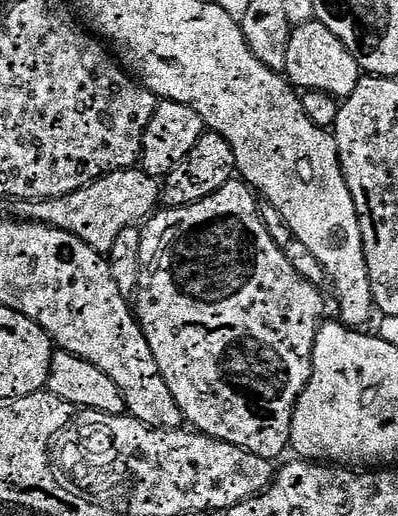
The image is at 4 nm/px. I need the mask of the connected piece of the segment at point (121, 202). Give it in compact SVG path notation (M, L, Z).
M136 166L120 172L110 172L100 180L56 200L20 203L18 215L32 222L65 230L81 238L93 251L107 254L110 253L113 242L117 242L117 234L121 234L121 230L136 227L140 222L146 221L160 204L160 181L144 172L142 167Z

